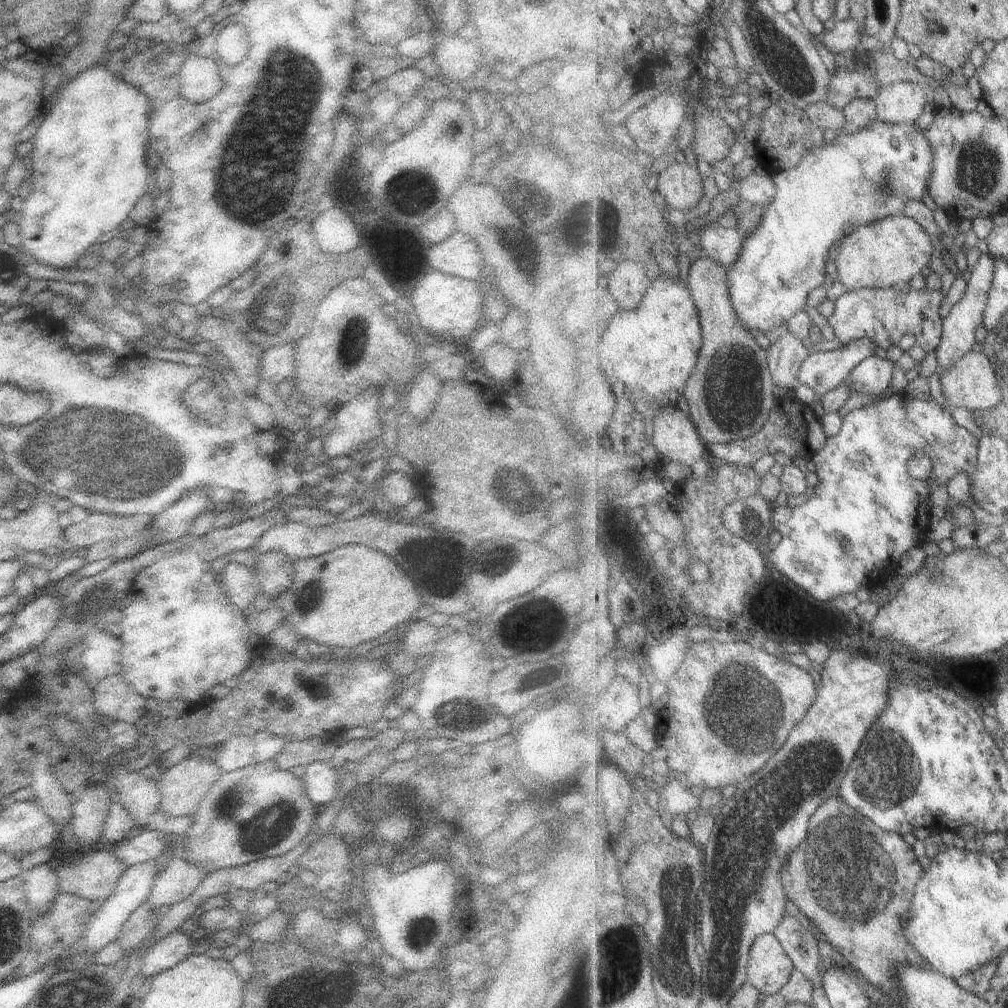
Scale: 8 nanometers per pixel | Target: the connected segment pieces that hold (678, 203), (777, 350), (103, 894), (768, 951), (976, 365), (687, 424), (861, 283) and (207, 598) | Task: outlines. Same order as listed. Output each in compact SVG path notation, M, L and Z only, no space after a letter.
M670 161L660 166L657 190L665 197L667 205L684 213L694 210L707 196L705 180L697 166Z
M790 330L772 344L768 349L768 357L775 384L788 390L802 385L798 374L811 352L807 343Z
M110 848L86 850L82 858L60 866L57 875L60 893L75 893L91 902L106 901L117 888L121 875L127 870Z
M767 933L752 948L748 982L764 996L776 995L791 982L796 970L795 960L788 955L778 936Z
M972 350L962 362L958 360L952 368L939 372L941 387L946 397L946 404L967 408L971 412L984 411L1004 404L1003 386L1000 383L996 364L986 354Z
M666 405L655 418L653 445L661 458L693 466L711 456L690 415L673 405Z
M897 215L885 217L858 227L855 234L850 234L841 242L835 256L838 282L849 291L910 283L914 276L930 266L932 256L932 238L914 218Z
M178 551L167 558L158 560L158 562L153 563L149 568L142 570L138 574L134 585L130 588L129 593L132 595L132 602L123 611L123 618L120 622L121 636L119 638L123 645L121 649L121 674L131 686L134 686L134 689L142 697L146 699L154 698L158 701L172 701L174 698L182 698L186 702L198 702L208 688L224 682L226 678L230 678L234 674L236 676L242 674L250 666L255 652L248 651L246 642L255 630L255 625L227 598L224 587L221 585L219 577L213 572L211 564L207 563L204 558L196 555L193 551Z

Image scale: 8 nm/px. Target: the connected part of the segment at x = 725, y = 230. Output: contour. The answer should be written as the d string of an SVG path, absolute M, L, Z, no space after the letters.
M708 224L697 233L701 239L699 248L703 251L702 256L715 259L728 268L741 256L746 235L738 227Z

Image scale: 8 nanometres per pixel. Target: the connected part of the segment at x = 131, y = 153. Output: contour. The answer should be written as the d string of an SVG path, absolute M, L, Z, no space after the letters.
M93 65L84 70L82 74L77 75L62 91L56 100L54 107L50 110L45 120L42 122L35 137L32 139L34 149L31 152L32 158L32 176L29 178L32 183L32 192L30 196L24 199L20 216L17 223L21 240L21 250L26 257L35 259L36 262L56 268L56 270L74 270L80 269L79 259L96 243L99 239L114 231L116 226L120 226L126 218L130 217L130 212L136 202L146 194L146 184L148 184L148 164L146 164L146 152L148 152L148 114L150 114L150 100L147 95L140 94L138 88L130 86L124 82L120 74L107 70L104 66Z

